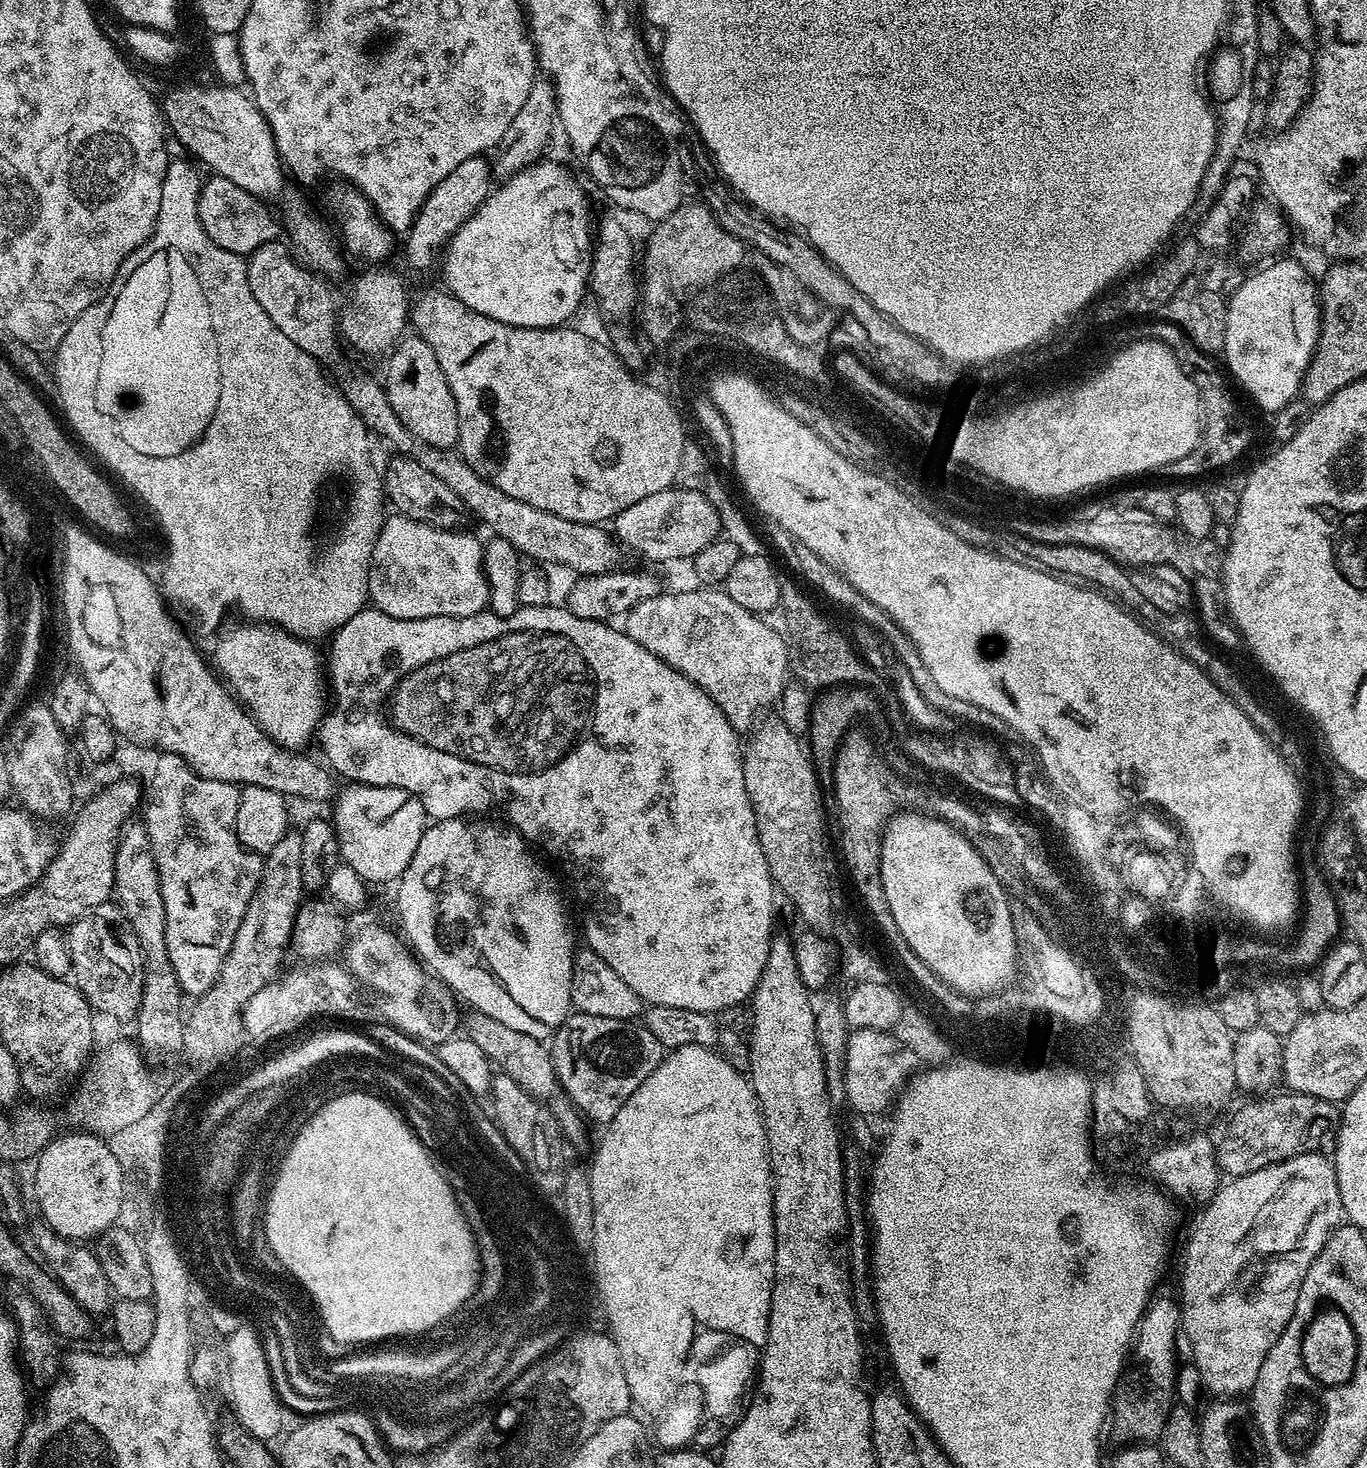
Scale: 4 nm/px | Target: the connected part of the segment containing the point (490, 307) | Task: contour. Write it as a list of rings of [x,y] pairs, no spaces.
[[[547,158],[534,162],[531,166],[509,176],[501,184],[501,188],[493,189],[482,206],[459,228],[449,240],[442,256],[444,264],[444,280],[447,291],[458,298],[468,308],[476,313],[484,314],[495,321],[506,322],[507,325],[519,328],[556,328],[563,327],[578,310],[584,294],[589,289],[589,270],[592,265],[592,249],[594,247],[594,220],[592,224],[592,212],[590,202],[577,180],[560,164],[550,162]]]

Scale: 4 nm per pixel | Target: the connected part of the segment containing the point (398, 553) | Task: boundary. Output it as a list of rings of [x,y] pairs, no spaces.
[[[392,514],[381,523],[374,546],[368,595],[390,618],[421,620],[435,616],[470,618],[488,608],[482,540],[465,530],[435,528],[409,516]]]

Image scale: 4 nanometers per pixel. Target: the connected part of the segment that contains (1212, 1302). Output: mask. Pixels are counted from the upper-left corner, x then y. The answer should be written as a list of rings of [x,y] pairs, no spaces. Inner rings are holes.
[[[1323,1151],[1298,1154],[1297,1157],[1286,1158],[1276,1161],[1272,1165],[1262,1166],[1261,1169],[1252,1173],[1233,1176],[1227,1182],[1221,1183],[1211,1200],[1199,1209],[1200,1217],[1196,1220],[1196,1225],[1192,1228],[1192,1233],[1188,1236],[1188,1245],[1184,1248],[1184,1269],[1180,1272],[1180,1296],[1178,1303],[1180,1306],[1180,1322],[1183,1335],[1188,1335],[1188,1340],[1192,1343],[1192,1356],[1196,1368],[1200,1371],[1200,1380],[1205,1389],[1213,1392],[1216,1398],[1240,1398],[1251,1393],[1254,1382],[1258,1378],[1258,1370],[1262,1370],[1262,1362],[1266,1354],[1278,1342],[1282,1330],[1290,1322],[1290,1318],[1296,1309],[1298,1302],[1298,1287],[1300,1281],[1304,1279],[1304,1269],[1308,1268],[1314,1258],[1326,1246],[1326,1242],[1332,1236],[1334,1229],[1340,1227],[1344,1216],[1342,1206],[1342,1194],[1338,1194],[1338,1178],[1336,1177],[1335,1163]]]

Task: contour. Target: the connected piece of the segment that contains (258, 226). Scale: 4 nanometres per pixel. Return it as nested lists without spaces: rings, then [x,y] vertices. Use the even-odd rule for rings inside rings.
[[[215,174],[207,177],[200,188],[198,216],[204,233],[215,245],[239,256],[251,255],[258,246],[279,237],[278,222],[269,208],[265,201],[242,190],[229,179]]]

